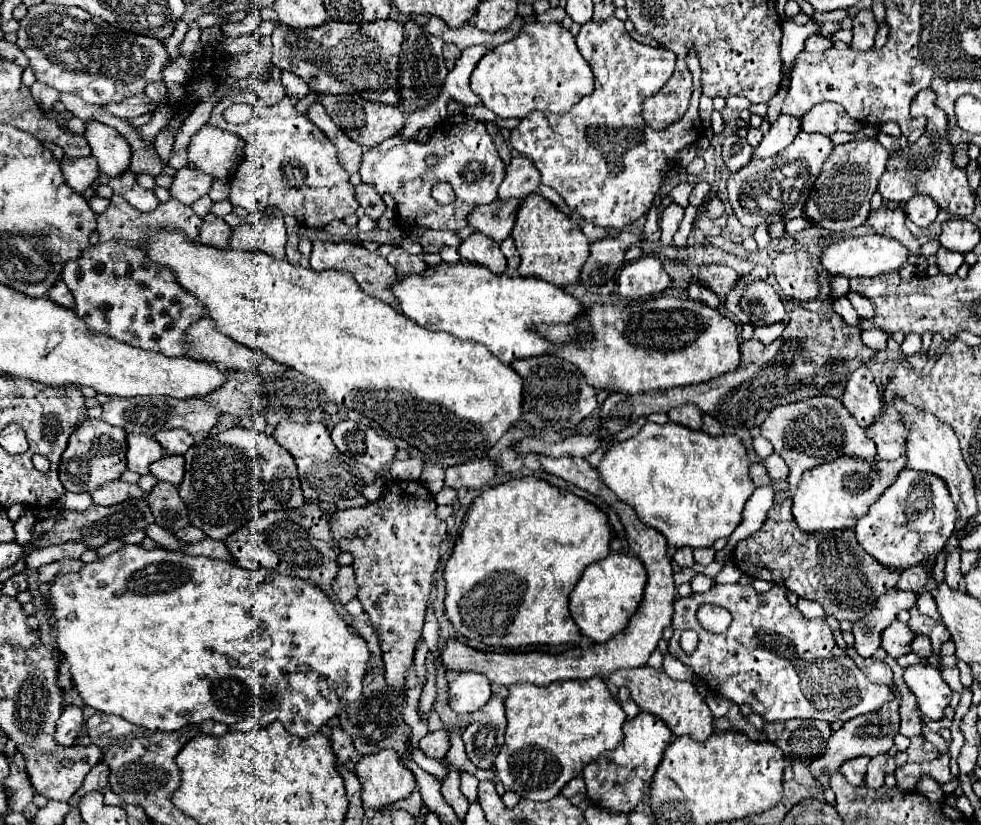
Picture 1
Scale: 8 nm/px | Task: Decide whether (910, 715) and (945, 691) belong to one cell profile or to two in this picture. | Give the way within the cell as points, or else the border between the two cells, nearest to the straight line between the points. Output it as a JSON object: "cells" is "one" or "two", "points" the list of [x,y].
{"cells":"two","points":[[904,669],[904,681],[907,683],[909,690],[916,696],[918,707],[922,712],[924,720]]}

